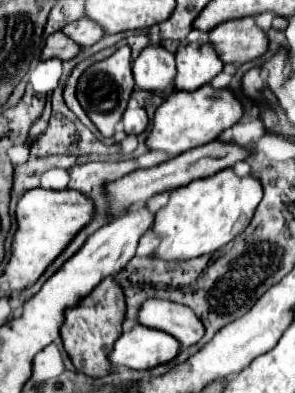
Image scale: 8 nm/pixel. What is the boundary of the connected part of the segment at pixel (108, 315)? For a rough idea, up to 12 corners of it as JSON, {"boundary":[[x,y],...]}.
{"boundary":[[106,277],[66,311],[60,337],[76,371],[104,377],[122,333],[124,293]]}

